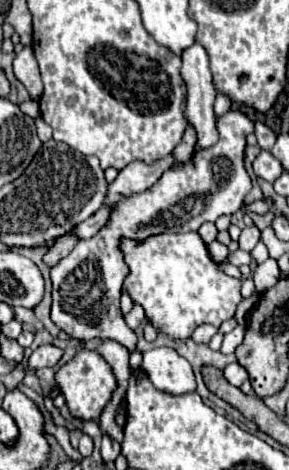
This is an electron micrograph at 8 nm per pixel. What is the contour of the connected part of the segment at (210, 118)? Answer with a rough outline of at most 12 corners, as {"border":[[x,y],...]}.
{"border":[[194,42],[180,70],[184,118],[196,130],[194,154],[218,142],[212,74]]}

